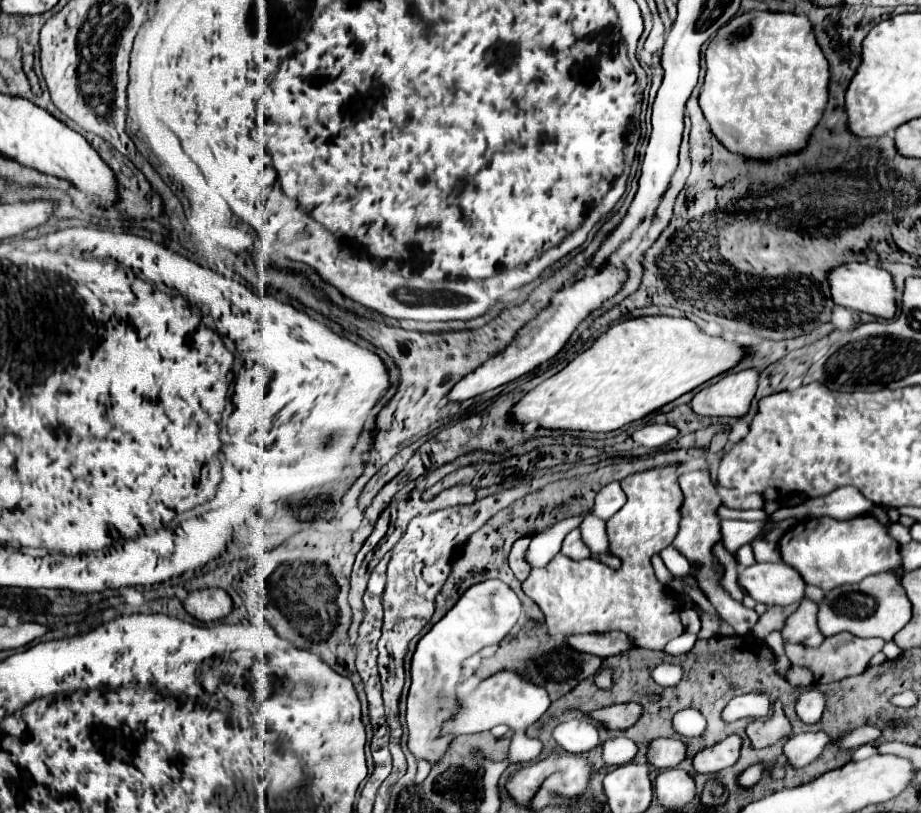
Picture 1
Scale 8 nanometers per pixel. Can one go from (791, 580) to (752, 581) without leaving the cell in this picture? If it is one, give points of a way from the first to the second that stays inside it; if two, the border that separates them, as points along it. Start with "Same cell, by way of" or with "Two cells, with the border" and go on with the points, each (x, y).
Same cell, by way of (770, 584)

